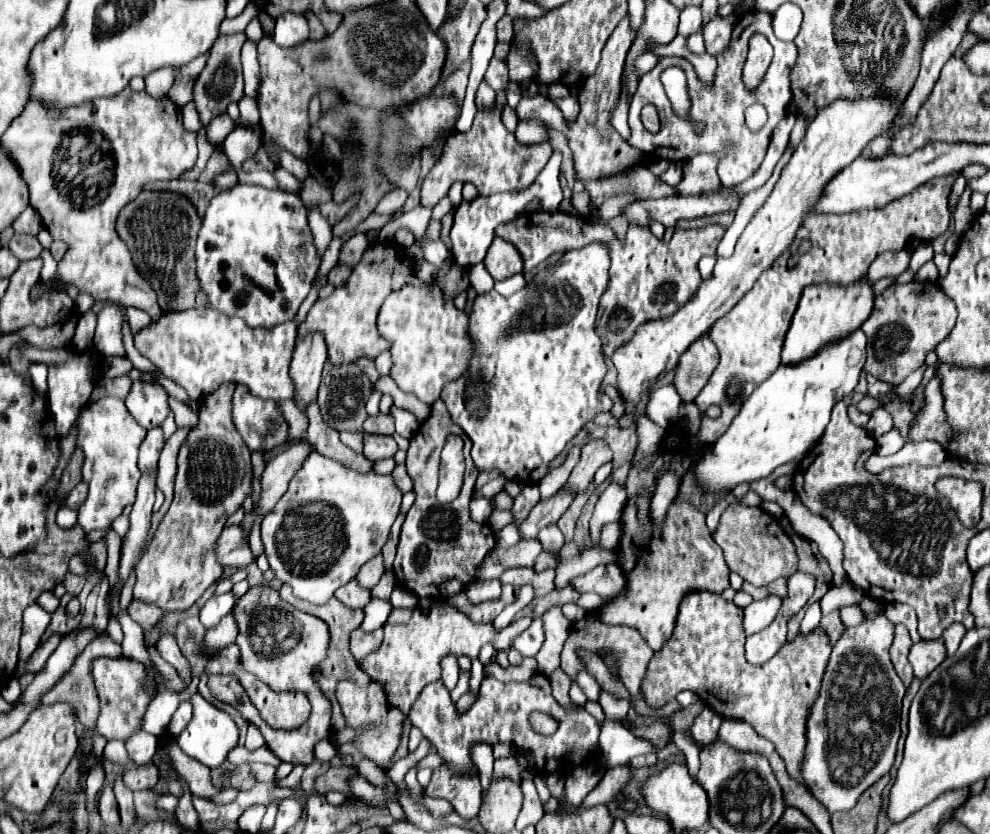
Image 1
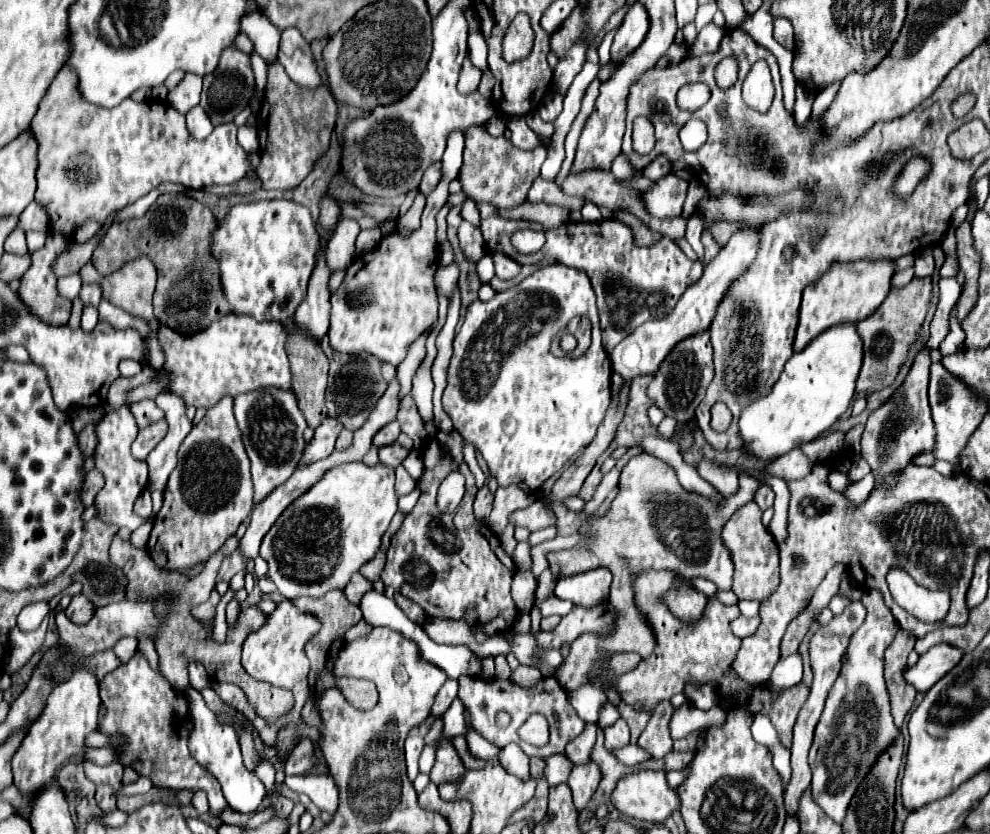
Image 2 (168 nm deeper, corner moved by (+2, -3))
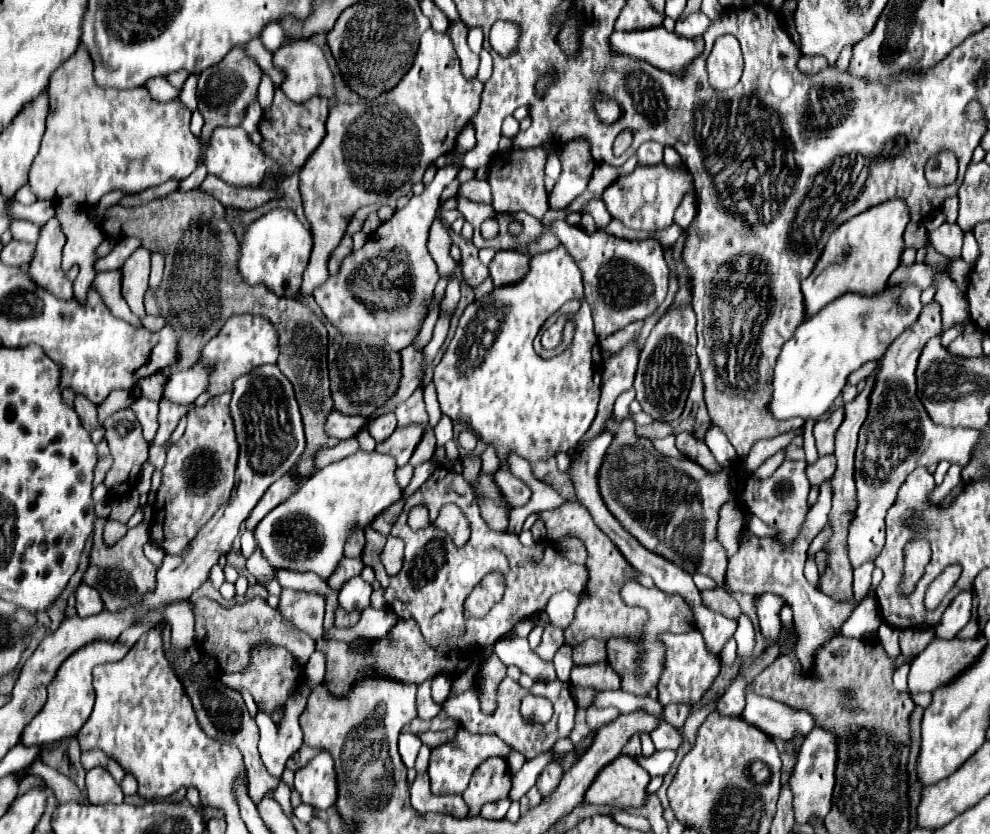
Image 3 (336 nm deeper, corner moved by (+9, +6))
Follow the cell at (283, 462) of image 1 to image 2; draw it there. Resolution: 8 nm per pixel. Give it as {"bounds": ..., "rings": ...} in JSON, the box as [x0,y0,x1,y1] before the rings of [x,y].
{"bounds":[300,419,342,465],"rings":[[[326,419],[320,427],[316,427],[314,437],[306,443],[300,465],[308,465],[308,461],[320,461],[328,457],[334,451],[334,443],[336,443],[340,429],[342,429],[342,423],[336,419]]]}

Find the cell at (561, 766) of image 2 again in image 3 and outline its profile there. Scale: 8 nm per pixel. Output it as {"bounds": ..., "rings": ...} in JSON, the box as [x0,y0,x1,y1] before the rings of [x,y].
{"bounds":[463,756,511,816],"rings":[[[495,756],[485,760],[473,774],[467,790],[463,792],[463,800],[469,806],[469,816],[479,816],[479,810],[487,802],[499,802],[507,798],[511,790],[511,774],[505,758]]]}

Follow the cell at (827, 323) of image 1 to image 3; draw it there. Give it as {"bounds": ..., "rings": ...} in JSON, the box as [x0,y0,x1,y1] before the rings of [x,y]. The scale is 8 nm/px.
{"bounds":[801,200,911,316],"rings":[[[891,200],[885,204],[877,204],[841,224],[831,234],[815,270],[801,282],[807,316],[817,314],[823,306],[845,292],[877,294],[881,288],[885,288],[889,276],[901,262],[901,254],[905,248],[903,232],[909,220],[911,216],[907,204],[903,200]]]}

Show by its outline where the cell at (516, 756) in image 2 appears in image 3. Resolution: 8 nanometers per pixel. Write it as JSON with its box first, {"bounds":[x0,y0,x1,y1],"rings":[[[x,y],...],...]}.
{"bounds":[427,728,511,796],"rings":[[[459,728],[453,740],[441,744],[439,748],[433,748],[431,752],[433,752],[433,760],[429,760],[429,770],[427,770],[431,778],[431,792],[435,796],[441,796],[441,794],[463,794],[473,770],[481,762],[485,762],[491,756],[507,756],[511,748],[493,734],[471,734]]]}

